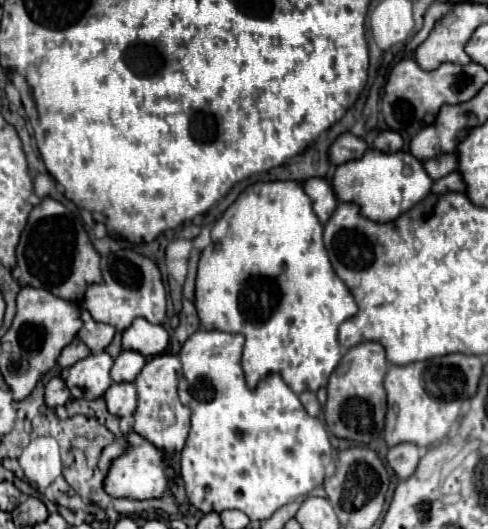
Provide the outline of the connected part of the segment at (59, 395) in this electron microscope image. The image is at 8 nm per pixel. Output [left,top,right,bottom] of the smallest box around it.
[45,376,71,408]

